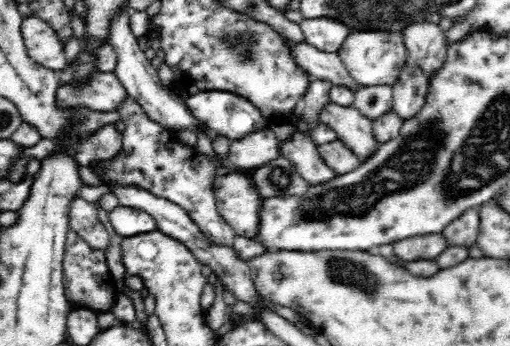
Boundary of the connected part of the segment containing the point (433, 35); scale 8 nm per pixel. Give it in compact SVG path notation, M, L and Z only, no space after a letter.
M420 19L411 22L402 33L408 60L418 63L430 78L430 74L434 74L446 58L446 47L449 43L446 31L439 23Z

